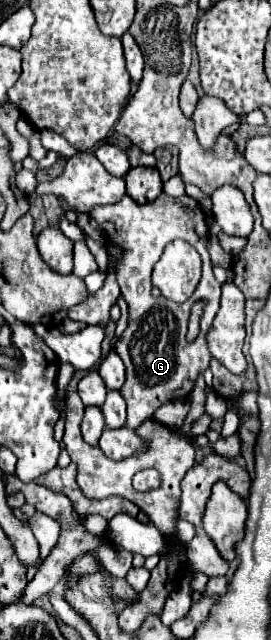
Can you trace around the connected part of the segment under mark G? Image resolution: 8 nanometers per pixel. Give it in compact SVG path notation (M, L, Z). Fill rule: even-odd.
M160 194L154 202L148 204L136 204L130 196L124 196L116 204L94 206L94 210L90 210L90 216L106 232L108 244L118 244L124 250L116 276L118 276L122 296L128 302L130 314L128 314L128 326L120 336L120 340L116 342L116 354L122 358L126 366L126 382L120 390L128 404L126 426L130 430L136 430L142 422L152 420L154 412L162 404L180 396L188 396L194 388L198 374L208 370L210 352L206 348L206 334L198 334L194 342L188 342L186 338L192 306L204 300L206 308L202 318L206 318L208 314L212 322L220 304L220 284L212 274L212 262L206 248L208 222L202 206L194 198L190 196L172 198L168 194ZM176 238L192 244L202 256L202 278L192 298L186 300L184 304L176 304L162 298L154 300L150 294L152 268L162 256L166 244Z

